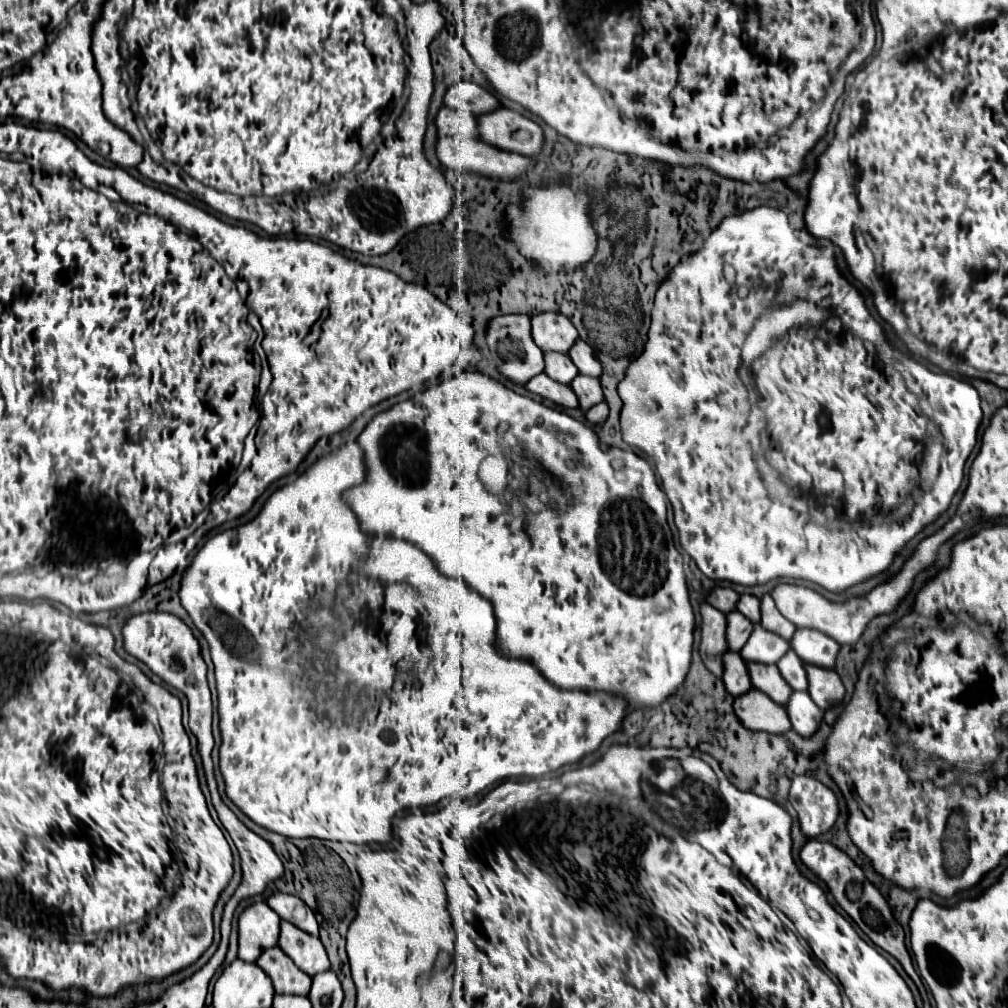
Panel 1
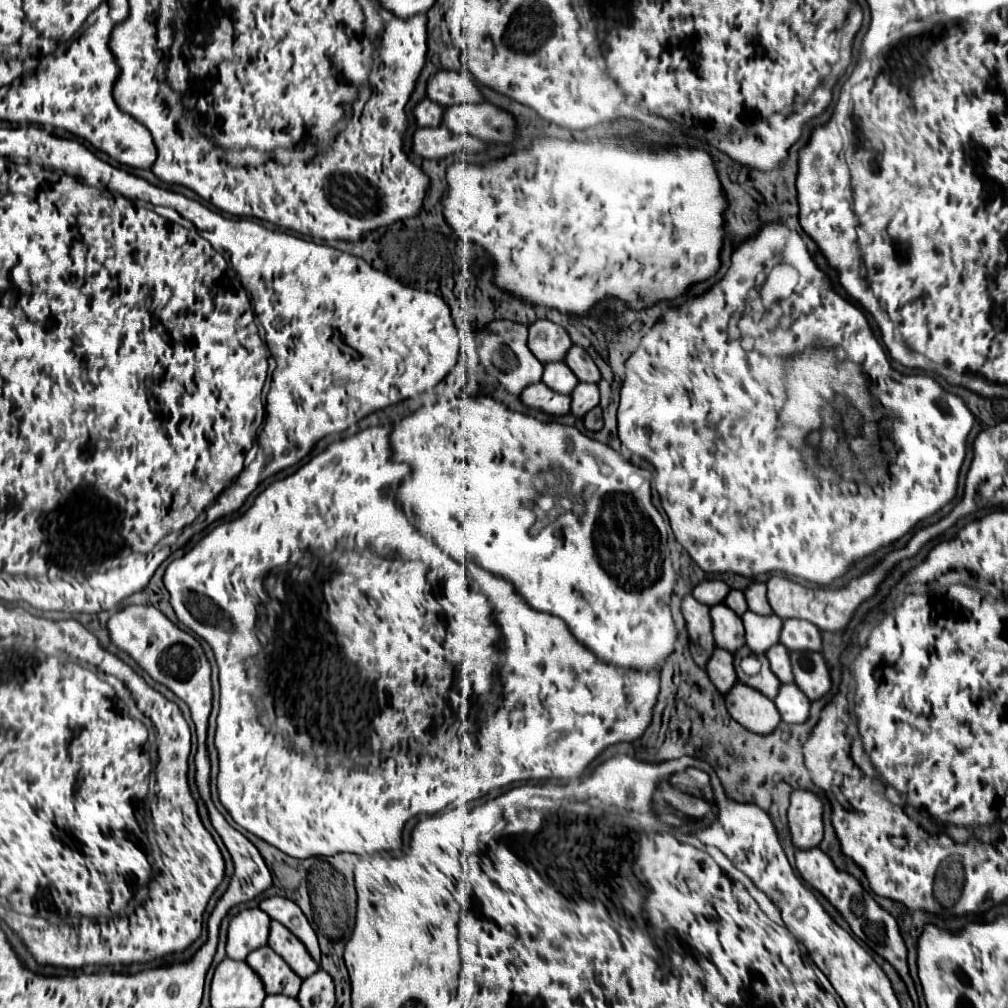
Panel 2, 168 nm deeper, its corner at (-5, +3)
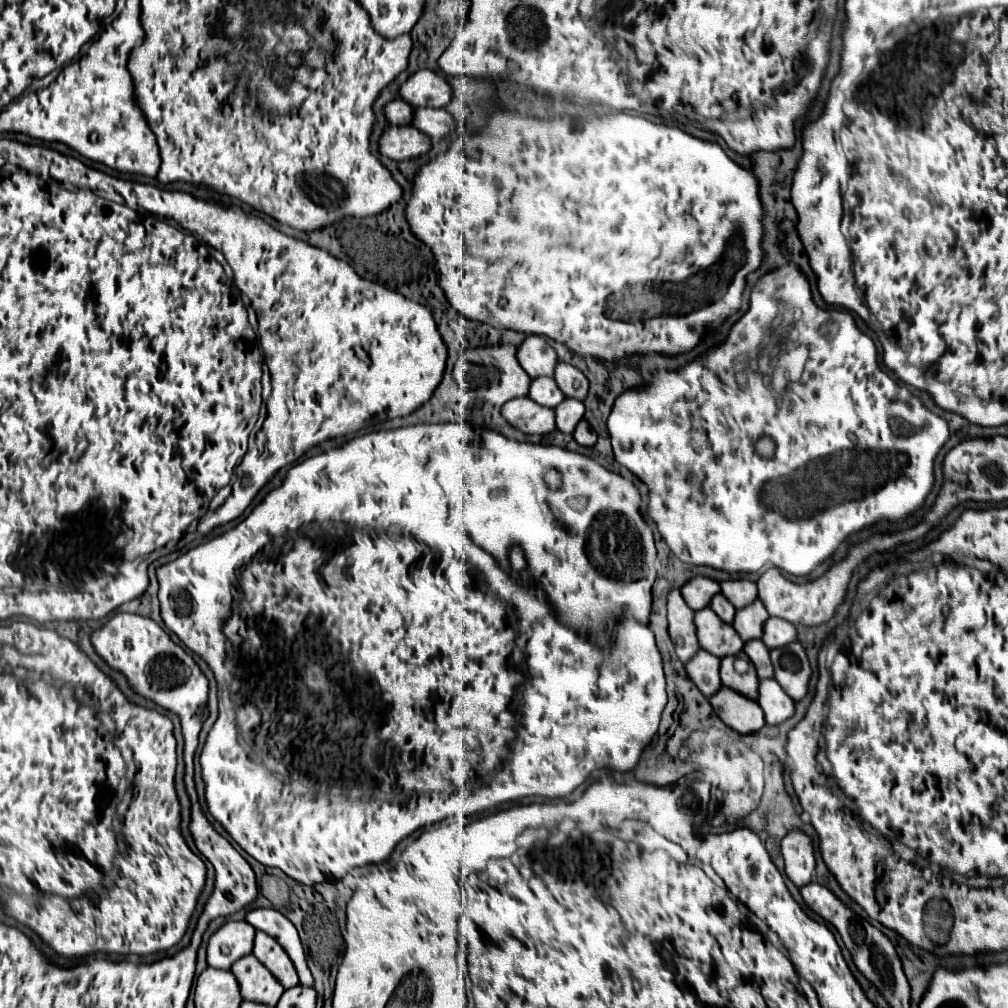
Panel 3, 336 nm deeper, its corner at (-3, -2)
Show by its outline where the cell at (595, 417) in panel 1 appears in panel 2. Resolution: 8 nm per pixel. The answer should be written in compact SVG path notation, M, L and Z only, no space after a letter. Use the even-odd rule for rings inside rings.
M593 407L585 417L583 417L583 425L587 431L599 431L603 429L603 417L601 417L601 409Z

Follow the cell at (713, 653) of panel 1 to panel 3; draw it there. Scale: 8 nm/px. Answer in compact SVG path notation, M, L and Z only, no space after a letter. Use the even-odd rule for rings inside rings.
M671 590L667 596L667 610L669 610L669 634L675 644L675 652L681 662L689 662L697 650L701 650L697 640L697 628L693 624L695 612L687 606L679 590Z

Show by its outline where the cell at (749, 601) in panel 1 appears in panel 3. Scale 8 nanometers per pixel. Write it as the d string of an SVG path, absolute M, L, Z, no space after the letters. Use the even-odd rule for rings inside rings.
M717 594L713 600L711 600L711 610L723 620L723 622L727 622L727 624L731 624L733 622L733 616L735 616L735 606L733 604L729 604L729 600L725 600L725 596L723 594Z

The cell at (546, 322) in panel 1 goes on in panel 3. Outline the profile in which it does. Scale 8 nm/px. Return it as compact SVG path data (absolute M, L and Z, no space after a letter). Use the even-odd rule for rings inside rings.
M529 334L517 348L517 360L525 368L525 372L529 372L531 378L553 376L557 364L557 352L543 336Z

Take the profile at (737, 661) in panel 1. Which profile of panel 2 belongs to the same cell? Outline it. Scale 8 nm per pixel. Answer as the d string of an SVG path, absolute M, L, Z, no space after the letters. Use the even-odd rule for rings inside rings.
M715 649L711 659L707 661L705 667L711 683L717 687L717 691L727 693L729 687L733 687L737 683L737 675L735 675L735 667L733 667L733 655L729 651L723 649Z

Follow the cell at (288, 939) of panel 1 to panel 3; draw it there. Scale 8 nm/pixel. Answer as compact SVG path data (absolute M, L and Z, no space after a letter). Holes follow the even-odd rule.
M259 930L255 936L253 954L273 972L273 976L277 976L277 980L285 988L293 988L299 984L299 976L297 976L297 970L293 968L293 962L289 960L289 956L281 948L281 944L277 944L277 940L273 940L273 936Z

